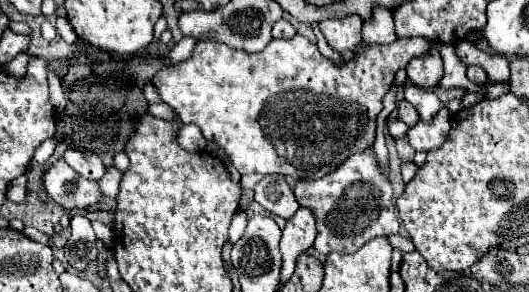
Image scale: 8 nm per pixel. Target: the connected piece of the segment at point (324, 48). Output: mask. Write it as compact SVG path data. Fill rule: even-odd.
M313 24L313 30L315 30L315 36L317 36L317 46L319 46L319 52L329 60L329 62L333 62L335 66L343 66L345 64L345 60L341 58L341 54L337 54L327 42L325 42L325 38L323 38L323 34L321 34L321 30L319 30L319 26L317 24Z

